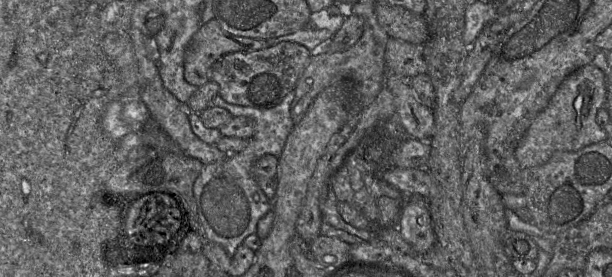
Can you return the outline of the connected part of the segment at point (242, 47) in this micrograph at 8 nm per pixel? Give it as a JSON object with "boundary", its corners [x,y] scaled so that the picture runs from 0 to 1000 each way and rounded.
{"boundary":[[[346,69],[330,90],[304,173],[301,282],[309,303],[327,314],[343,292],[348,231],[369,195],[413,188],[441,166],[431,141],[379,126]]]}

